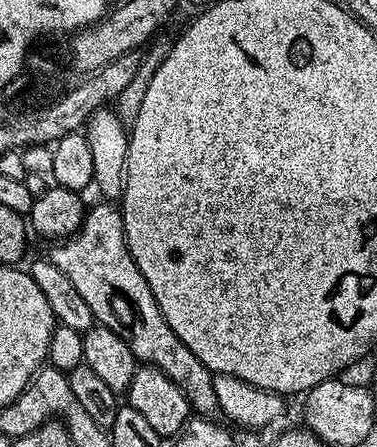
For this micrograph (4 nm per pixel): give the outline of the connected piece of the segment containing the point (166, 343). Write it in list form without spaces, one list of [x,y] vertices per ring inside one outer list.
[[[101,202],[91,207],[82,221],[82,228],[74,236],[55,243],[48,258],[76,286],[80,298],[88,302],[88,310],[92,310],[95,321],[108,330],[120,334],[124,342],[128,342],[128,350],[136,359],[146,366],[160,369],[188,398],[191,409],[197,415],[213,417],[219,411],[218,392],[214,389],[215,373],[205,368],[176,338],[172,326],[164,318],[144,274],[140,274],[140,266],[132,258],[126,245],[126,235],[122,225],[122,213],[113,203]]]

